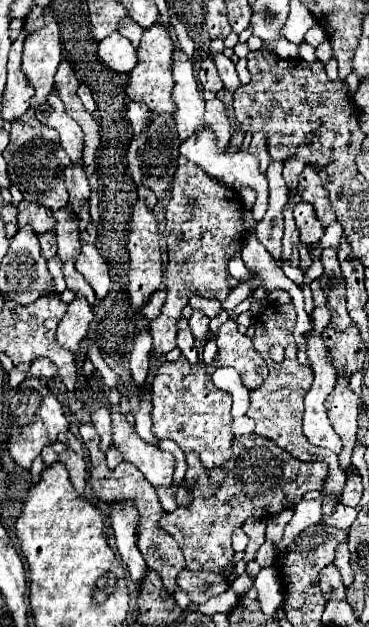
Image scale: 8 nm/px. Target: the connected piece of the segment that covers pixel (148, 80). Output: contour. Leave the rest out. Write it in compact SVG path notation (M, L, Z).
M161 25L145 29L145 33L141 37L141 45L137 49L137 55L139 55L139 61L137 61L135 69L129 73L129 85L127 85L129 101L143 101L151 109L151 113L173 115L175 113L175 103L173 103L173 87L175 87L173 41L171 41L167 29L163 29Z

